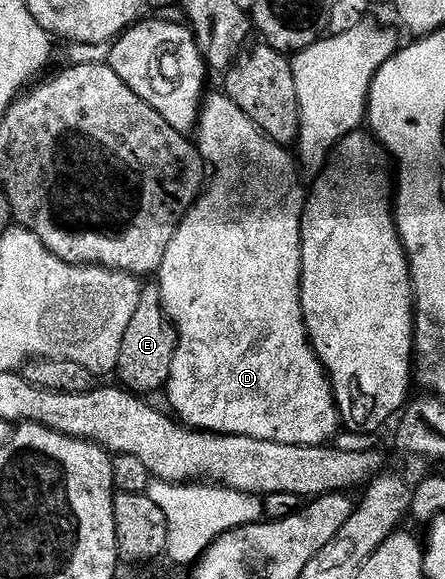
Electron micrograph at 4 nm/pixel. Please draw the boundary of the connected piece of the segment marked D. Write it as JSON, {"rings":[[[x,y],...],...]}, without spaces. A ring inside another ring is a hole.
{"rings":[[[213,93],[205,96],[202,104],[202,114],[198,116],[198,125],[196,128],[196,146],[200,154],[202,154],[202,162],[208,168],[208,182],[205,184],[204,190],[195,199],[193,207],[182,217],[181,223],[178,224],[176,233],[172,237],[172,241],[168,245],[168,249],[164,253],[164,261],[160,265],[160,269],[156,273],[156,285],[162,294],[162,307],[166,311],[166,318],[173,323],[174,328],[178,330],[178,348],[176,349],[176,357],[172,361],[172,373],[170,380],[166,382],[164,395],[170,398],[170,407],[175,411],[173,414],[185,426],[199,431],[213,431],[216,435],[243,435],[244,437],[256,437],[260,441],[276,441],[280,445],[300,445],[301,447],[321,447],[331,442],[337,431],[340,431],[340,416],[338,414],[338,406],[334,400],[334,390],[330,387],[330,380],[326,378],[326,371],[321,367],[321,363],[316,357],[314,350],[310,347],[310,338],[306,336],[306,326],[304,325],[304,313],[302,312],[302,208],[300,195],[298,199],[298,175],[296,170],[296,159],[289,155],[287,148],[283,144],[277,143],[269,139],[261,129],[249,119],[238,105],[230,100],[230,96],[225,93],[213,95]]]}

